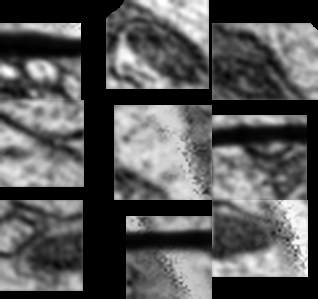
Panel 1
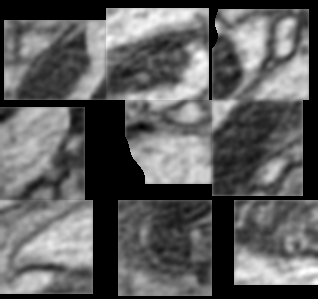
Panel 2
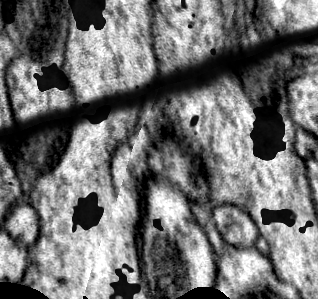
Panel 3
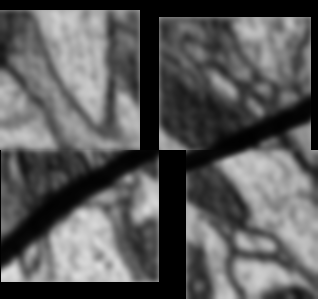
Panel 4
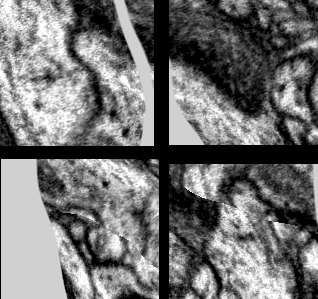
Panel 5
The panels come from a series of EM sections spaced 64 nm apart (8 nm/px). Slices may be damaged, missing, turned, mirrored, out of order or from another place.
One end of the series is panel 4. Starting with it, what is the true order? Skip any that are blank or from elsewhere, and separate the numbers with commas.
4, 2, 1, 5, 3

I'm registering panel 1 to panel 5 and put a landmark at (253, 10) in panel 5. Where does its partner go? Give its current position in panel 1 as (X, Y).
(17, 70)

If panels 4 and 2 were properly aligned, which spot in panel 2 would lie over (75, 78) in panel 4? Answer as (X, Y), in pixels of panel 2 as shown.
(65, 232)

